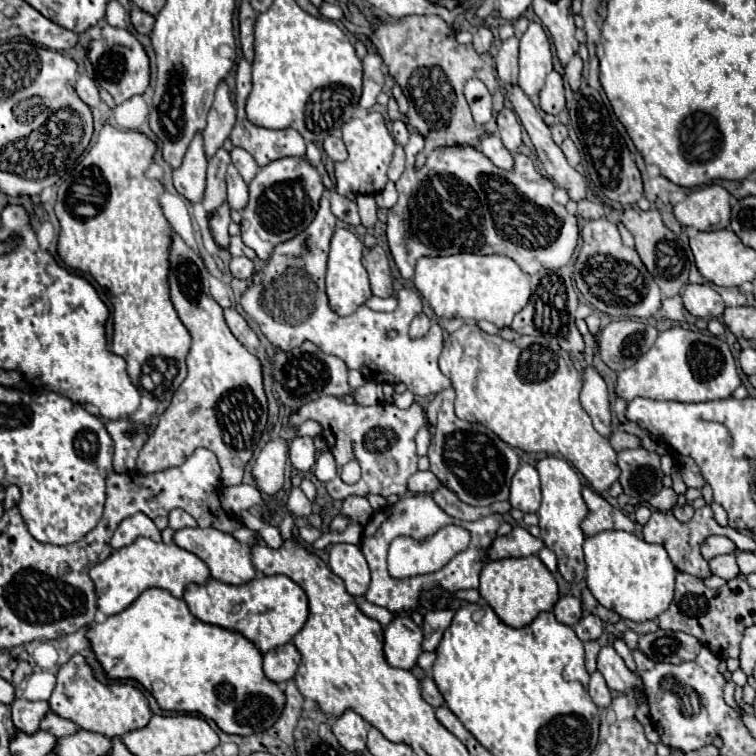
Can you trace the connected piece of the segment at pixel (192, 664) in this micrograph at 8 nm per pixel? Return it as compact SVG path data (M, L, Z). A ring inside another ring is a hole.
M153 587L143 591L127 609L107 617L99 625L91 625L87 633L91 647L111 679L137 679L153 693L161 709L201 713L213 719L221 731L231 735L253 735L269 729L285 707L285 693L277 683L269 681L263 673L263 653L237 631L209 625L191 615L183 599L173 597L169 591Z

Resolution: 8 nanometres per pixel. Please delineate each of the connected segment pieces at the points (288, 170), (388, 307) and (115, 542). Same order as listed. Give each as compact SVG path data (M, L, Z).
M277 159L261 167L255 179L249 183L249 203L243 209L241 237L259 259L269 259L277 243L293 239L301 233L315 217L319 199L325 191L321 175L305 159Z
M369 297L365 305L373 311L393 311L395 309L395 297L389 299L379 299L379 297Z
M135 513L135 515L123 519L111 537L111 547L121 549L125 545L131 545L137 537L149 537L153 541L161 541L159 529L145 513Z

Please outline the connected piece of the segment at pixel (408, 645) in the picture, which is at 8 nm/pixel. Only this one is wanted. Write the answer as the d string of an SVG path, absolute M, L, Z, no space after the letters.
M397 615L385 627L385 657L387 663L399 669L413 669L423 653L423 631L409 615Z

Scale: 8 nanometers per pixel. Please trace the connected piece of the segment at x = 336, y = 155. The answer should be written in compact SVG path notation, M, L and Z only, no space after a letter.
M329 135L329 137L323 141L323 149L325 149L327 157L333 159L333 161L343 161L343 159L347 157L343 141L341 141L339 137L335 137L335 135Z

